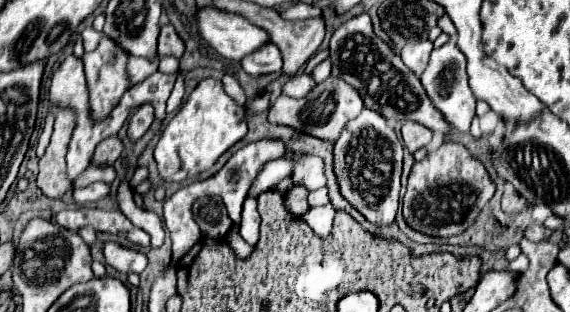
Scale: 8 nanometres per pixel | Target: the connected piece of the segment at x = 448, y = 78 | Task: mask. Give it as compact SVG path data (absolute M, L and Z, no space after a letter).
M448 41L440 49L434 49L428 61L428 67L420 75L420 83L430 97L432 105L442 113L442 117L452 125L454 131L466 133L470 129L470 121L476 115L476 99L468 87L468 77L466 77L466 57L458 51L454 41Z

